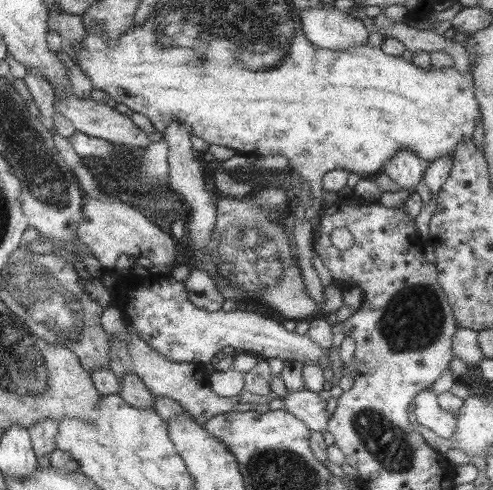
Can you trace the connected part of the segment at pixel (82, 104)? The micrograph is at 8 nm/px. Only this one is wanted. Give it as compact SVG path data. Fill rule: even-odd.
M69 96L63 100L57 99L55 110L60 111L64 117L70 120L76 131L107 140L117 147L128 148L128 150L145 149L151 143L148 135L137 127L130 117L118 112L115 108L110 108L105 103Z

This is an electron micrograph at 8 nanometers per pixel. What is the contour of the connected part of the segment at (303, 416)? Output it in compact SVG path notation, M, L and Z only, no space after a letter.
M302 389L289 391L284 397L284 408L301 420L311 431L326 433L330 418L327 401L322 400L318 393Z

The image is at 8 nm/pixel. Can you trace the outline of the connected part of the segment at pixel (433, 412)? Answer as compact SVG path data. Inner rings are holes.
M430 387L416 393L411 409L416 414L417 423L429 428L439 438L451 438L458 427L456 415L440 407Z

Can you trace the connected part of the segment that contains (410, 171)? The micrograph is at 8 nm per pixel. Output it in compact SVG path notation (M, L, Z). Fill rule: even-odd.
M398 150L388 162L384 162L383 166L385 166L384 173L404 190L416 188L425 173L424 161L412 150Z

